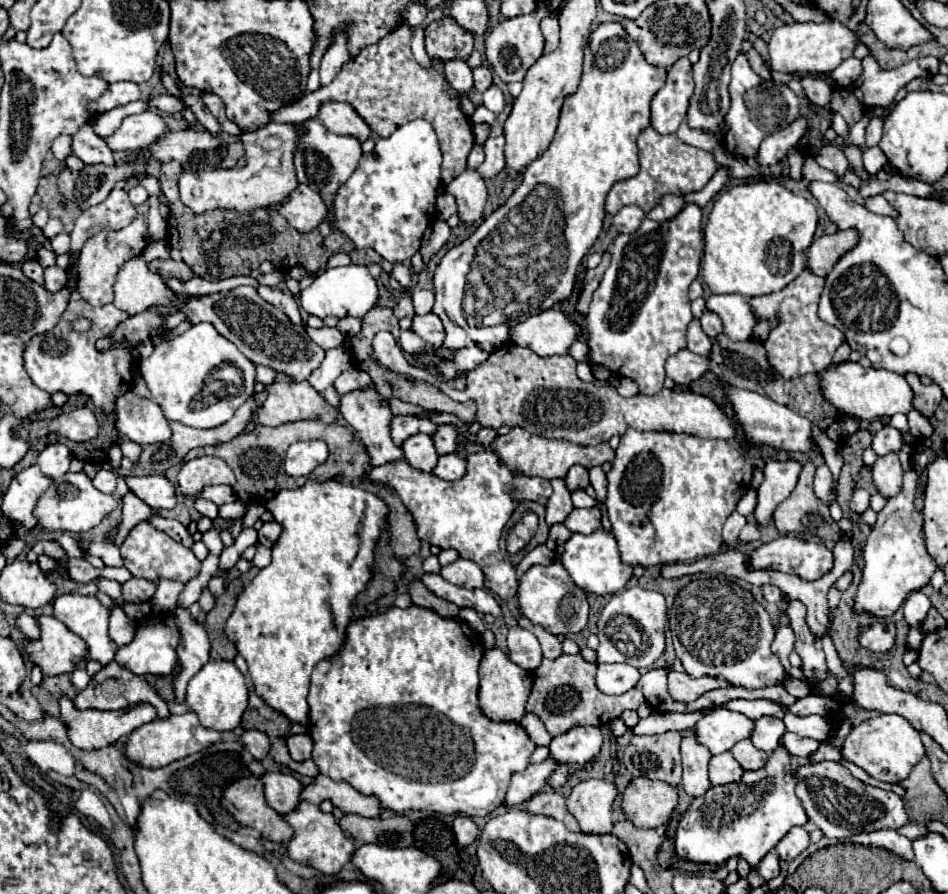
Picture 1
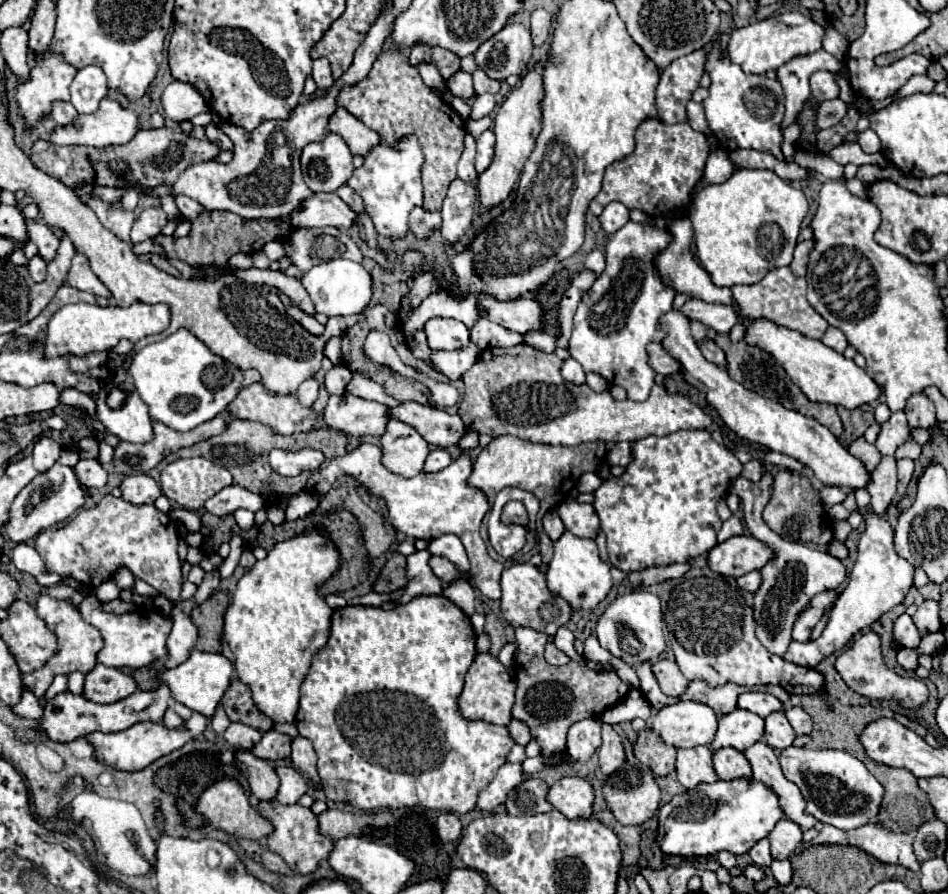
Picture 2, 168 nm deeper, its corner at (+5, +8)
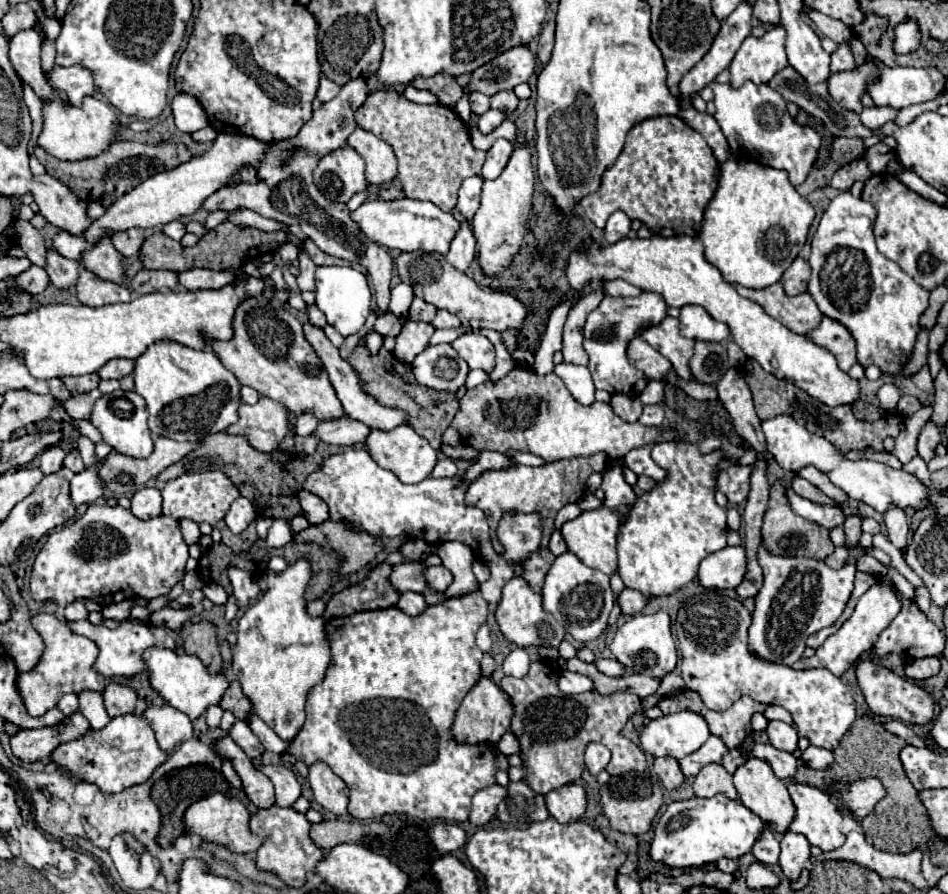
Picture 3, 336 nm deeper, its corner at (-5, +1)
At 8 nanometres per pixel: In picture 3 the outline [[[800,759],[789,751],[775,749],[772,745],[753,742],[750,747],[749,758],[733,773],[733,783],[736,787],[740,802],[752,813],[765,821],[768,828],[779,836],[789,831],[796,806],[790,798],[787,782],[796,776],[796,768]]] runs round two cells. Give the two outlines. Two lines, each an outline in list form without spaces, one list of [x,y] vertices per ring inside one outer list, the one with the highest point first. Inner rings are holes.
[[[753,742],[750,747],[749,756],[766,761],[772,771],[785,782],[796,776],[796,768],[800,759],[796,758],[789,751],[775,749],[772,745]]]
[[[749,756],[744,764],[733,773],[733,783],[740,802],[757,817],[760,817],[761,821],[765,821],[772,832],[784,836],[784,833],[789,831],[792,820],[796,816],[796,806],[790,798],[787,782],[776,777],[766,761]]]

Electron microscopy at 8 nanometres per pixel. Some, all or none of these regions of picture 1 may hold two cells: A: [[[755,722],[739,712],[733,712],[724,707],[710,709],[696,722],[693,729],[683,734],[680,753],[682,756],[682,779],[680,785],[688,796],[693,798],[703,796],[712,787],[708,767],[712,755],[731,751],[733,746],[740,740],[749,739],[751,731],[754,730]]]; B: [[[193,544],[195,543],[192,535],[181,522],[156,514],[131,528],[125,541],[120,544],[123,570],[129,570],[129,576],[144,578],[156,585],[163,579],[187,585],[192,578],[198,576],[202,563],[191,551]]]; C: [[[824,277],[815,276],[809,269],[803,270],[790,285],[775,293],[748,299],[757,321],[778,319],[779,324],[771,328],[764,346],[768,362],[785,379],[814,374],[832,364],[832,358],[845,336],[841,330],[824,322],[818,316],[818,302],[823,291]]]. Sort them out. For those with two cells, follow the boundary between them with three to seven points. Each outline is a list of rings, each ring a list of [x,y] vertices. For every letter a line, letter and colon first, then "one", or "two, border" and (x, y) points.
A: two, border (692, 729), (693, 735), (711, 755)
B: two, border (146, 520), (168, 535), (190, 549)
C: one

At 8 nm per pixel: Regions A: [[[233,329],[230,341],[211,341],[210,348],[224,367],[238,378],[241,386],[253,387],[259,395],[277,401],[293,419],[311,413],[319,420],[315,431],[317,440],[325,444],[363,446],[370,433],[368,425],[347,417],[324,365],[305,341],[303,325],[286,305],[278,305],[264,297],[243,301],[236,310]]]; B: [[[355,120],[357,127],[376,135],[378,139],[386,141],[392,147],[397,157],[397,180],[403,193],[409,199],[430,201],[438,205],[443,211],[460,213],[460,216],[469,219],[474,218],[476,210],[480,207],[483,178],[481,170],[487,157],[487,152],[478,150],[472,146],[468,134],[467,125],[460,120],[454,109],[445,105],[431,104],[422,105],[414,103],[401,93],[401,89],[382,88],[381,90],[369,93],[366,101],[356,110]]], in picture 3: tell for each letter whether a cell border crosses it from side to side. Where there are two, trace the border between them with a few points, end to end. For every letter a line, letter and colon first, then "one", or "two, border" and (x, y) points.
A: two, border (346, 416), (340, 416), (337, 419), (321, 420), (319, 422)
B: two, border (479, 175), (468, 176), (459, 185), (456, 201), (453, 206), (454, 209)

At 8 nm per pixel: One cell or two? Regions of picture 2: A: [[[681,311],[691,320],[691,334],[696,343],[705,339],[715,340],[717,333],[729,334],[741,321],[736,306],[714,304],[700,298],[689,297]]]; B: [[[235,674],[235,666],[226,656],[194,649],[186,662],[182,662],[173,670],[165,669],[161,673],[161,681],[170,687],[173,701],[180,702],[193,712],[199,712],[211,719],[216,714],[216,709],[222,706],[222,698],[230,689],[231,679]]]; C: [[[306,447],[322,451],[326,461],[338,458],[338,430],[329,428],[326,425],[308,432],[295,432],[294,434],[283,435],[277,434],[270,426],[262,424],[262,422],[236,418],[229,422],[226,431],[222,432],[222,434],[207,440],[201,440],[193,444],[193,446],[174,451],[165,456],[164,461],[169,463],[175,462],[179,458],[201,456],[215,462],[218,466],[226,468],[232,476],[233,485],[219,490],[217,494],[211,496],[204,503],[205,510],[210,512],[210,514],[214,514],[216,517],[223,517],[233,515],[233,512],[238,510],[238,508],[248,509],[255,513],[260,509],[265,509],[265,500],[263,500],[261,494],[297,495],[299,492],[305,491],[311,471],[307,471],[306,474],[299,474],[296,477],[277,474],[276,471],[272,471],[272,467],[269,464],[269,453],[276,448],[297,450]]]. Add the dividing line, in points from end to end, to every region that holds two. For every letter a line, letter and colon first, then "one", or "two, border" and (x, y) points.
A: two, border (691, 321), (698, 319), (716, 333)
B: one
C: two, border (233, 485), (241, 485), (260, 495)

